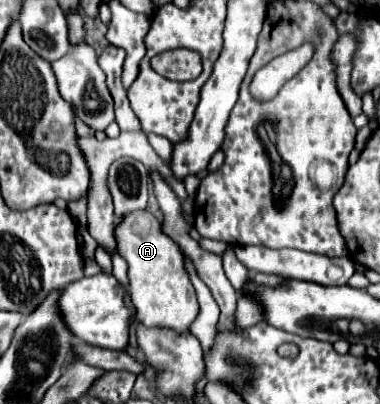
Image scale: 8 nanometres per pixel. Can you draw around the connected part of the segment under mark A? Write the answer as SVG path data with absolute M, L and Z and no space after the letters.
M147 209L123 217L115 225L115 241L117 253L129 265L129 293L137 309L137 319L147 327L161 325L175 331L187 331L199 313L199 305L179 245L163 233L163 225Z

